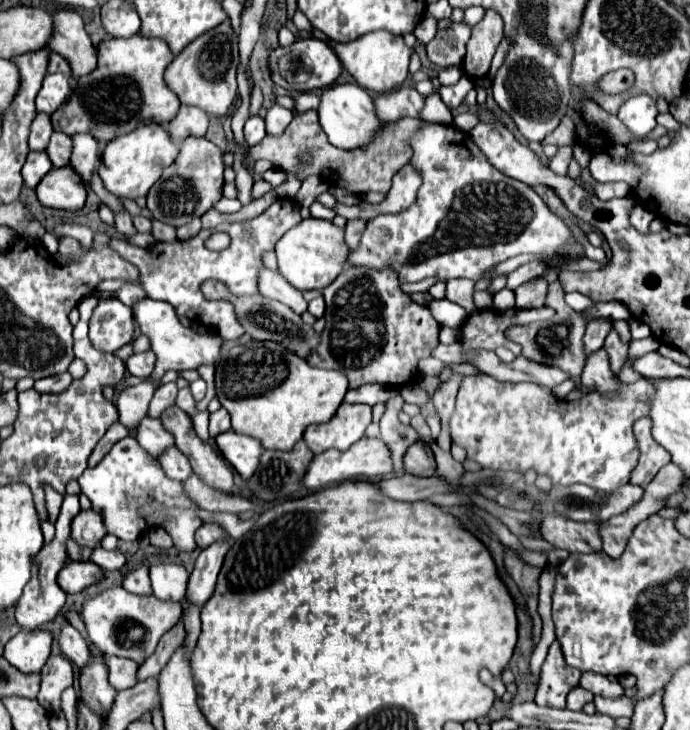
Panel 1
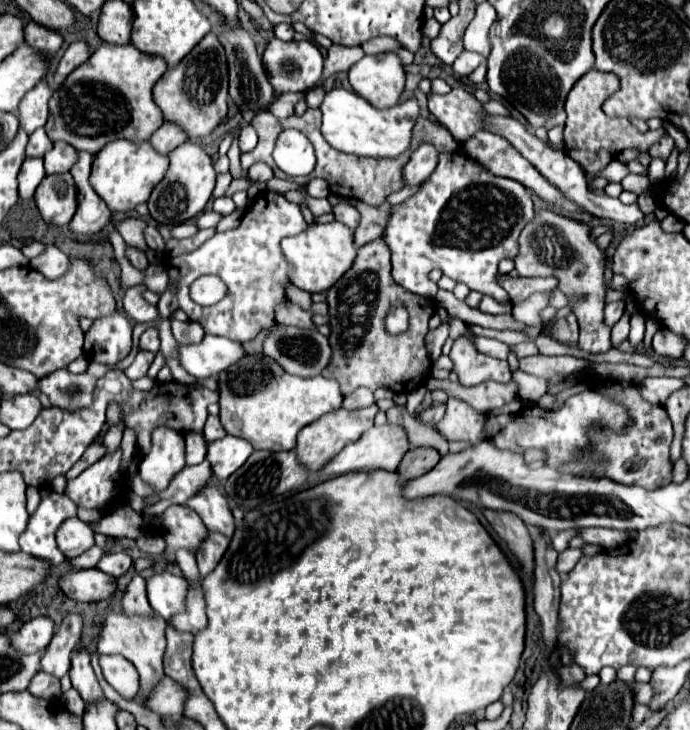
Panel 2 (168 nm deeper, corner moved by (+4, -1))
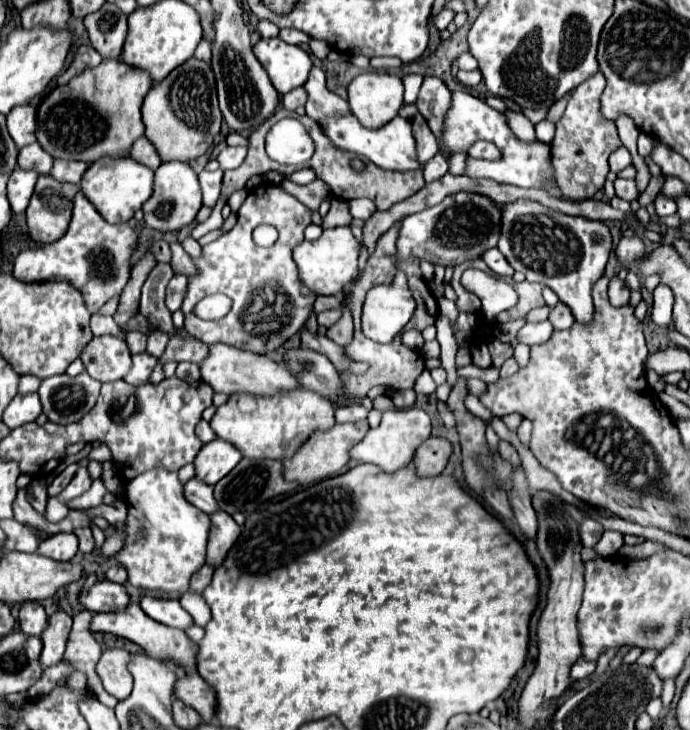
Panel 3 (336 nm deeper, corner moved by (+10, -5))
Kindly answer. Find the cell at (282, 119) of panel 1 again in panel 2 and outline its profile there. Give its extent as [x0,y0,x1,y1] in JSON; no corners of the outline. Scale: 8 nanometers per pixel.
[270,92,304,118]

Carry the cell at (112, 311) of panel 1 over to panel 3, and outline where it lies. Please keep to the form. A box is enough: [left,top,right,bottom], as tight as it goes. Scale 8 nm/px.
[80,336,130,382]

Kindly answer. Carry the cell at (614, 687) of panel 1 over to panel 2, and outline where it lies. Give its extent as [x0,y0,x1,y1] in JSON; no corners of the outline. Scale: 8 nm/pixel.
[634,684,652,704]

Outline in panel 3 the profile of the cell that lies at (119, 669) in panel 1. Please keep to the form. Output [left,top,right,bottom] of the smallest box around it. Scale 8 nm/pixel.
[96,648,132,700]

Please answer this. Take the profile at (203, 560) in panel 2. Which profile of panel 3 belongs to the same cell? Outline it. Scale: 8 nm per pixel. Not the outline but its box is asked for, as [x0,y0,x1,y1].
[190,564,214,594]

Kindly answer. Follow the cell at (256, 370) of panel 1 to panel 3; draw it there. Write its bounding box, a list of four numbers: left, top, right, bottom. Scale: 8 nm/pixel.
[210,388,334,458]

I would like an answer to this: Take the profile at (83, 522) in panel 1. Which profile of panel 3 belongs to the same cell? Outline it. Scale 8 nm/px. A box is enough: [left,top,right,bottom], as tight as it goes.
[38,534,78,560]

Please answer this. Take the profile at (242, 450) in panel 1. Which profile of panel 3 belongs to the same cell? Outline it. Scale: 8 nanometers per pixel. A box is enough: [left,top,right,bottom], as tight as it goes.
[194,438,242,484]

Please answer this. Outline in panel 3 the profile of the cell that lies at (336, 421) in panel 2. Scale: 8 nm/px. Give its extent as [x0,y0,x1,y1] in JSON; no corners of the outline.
[284,420,368,484]

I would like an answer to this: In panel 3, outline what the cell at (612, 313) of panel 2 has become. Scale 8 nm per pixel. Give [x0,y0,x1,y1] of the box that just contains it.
[608,278,630,308]

